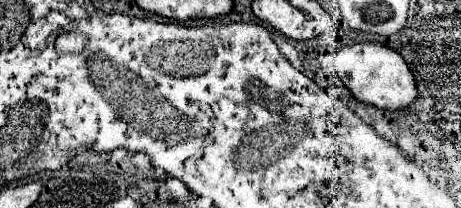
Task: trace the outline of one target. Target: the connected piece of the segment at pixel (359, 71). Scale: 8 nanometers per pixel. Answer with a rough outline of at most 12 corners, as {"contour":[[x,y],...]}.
{"contour":[[380,42],[338,50],[354,98],[404,110],[418,98],[402,56]]}

